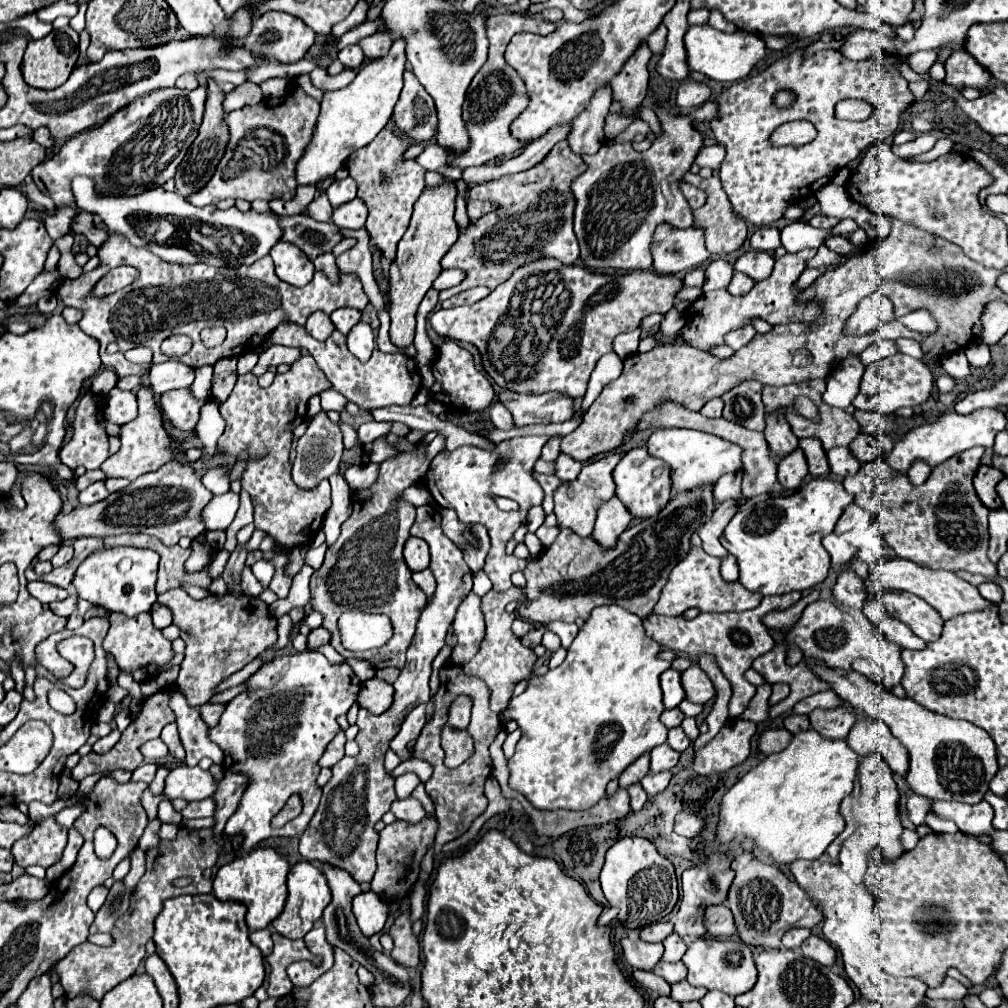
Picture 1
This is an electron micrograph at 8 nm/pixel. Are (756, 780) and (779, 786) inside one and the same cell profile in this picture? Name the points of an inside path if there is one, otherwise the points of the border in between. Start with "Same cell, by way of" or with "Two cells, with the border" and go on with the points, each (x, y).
Same cell, by way of (767, 781)

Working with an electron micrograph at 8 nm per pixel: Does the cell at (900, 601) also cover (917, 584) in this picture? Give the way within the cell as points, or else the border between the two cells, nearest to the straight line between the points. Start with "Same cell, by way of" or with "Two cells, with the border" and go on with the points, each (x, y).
Two cells, with the border (880, 597), (887, 591), (912, 593), (928, 602), (945, 621)

